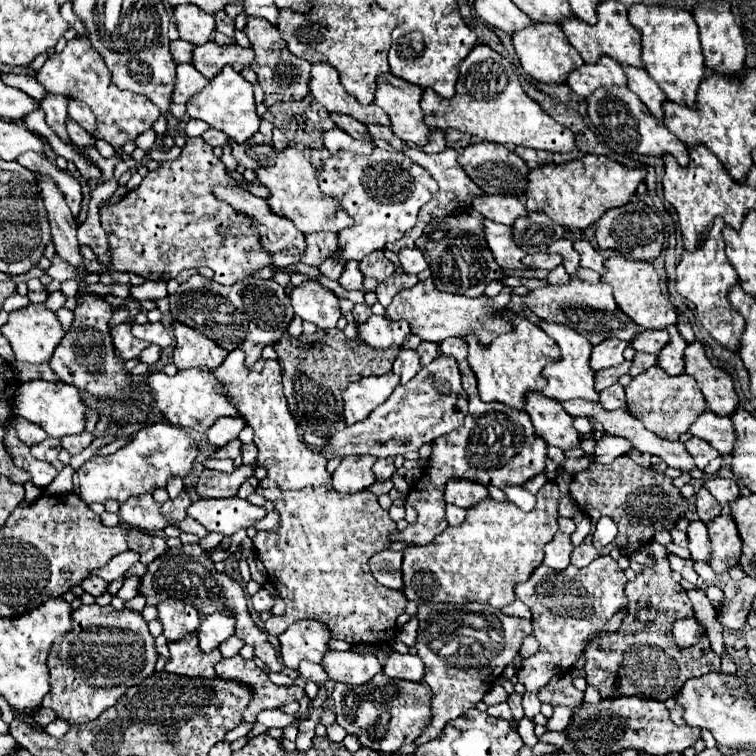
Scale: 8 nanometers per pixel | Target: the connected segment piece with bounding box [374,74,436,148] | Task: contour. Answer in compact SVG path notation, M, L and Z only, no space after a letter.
M380 74L374 102L390 116L392 130L398 138L422 148L430 142L432 132L436 130L422 124L420 98L422 88L416 84L398 80L394 74Z

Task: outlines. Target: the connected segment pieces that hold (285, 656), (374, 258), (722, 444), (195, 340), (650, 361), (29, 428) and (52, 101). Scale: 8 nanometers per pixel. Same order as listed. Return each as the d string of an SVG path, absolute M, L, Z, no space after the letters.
M298 620L284 634L280 634L282 660L290 670L298 670L302 660L322 662L330 650L330 630L318 620Z
M376 250L360 262L360 272L364 274L364 278L374 278L378 282L392 276L394 270L396 266L384 256L384 250Z
M704 410L702 416L690 426L690 432L718 450L718 456L704 468L706 474L714 474L734 450L734 426L730 424L730 418L720 418L714 412Z
M172 322L172 330L176 336L176 348L174 348L174 364L184 368L208 368L214 370L220 366L226 358L226 348L218 348L208 336L202 336L198 330Z
M636 352L634 362L632 362L632 368L630 368L630 374L632 374L632 376L638 376L638 374L646 372L650 366L656 366L656 364L658 364L658 356L656 356L656 354Z
M16 418L16 420L14 420L14 428L16 428L16 432L18 432L18 438L20 438L24 444L28 444L28 446L38 444L42 438L48 438L48 434L44 432L42 426L38 426L38 424L34 424L34 422L26 420L26 418Z
M46 92L46 96L40 100L40 108L46 112L46 122L50 124L50 128L64 140L70 142L66 136L66 108L68 108L68 98L62 94L52 94Z

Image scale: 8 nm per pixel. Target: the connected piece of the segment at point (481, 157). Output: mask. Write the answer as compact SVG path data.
M474 142L470 146L466 146L464 150L460 150L458 162L462 164L462 168L466 170L466 174L474 180L474 184L478 188L482 188L486 194L512 194L512 196L524 196L526 192L526 184L528 184L528 174L530 168L526 166L526 162L516 156L512 150L508 150L502 144L494 144L494 142Z

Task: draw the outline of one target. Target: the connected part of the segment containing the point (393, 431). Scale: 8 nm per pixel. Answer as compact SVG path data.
M440 354L434 358L434 362L422 366L418 376L414 376L410 382L400 384L392 392L392 396L382 406L378 406L366 420L346 426L338 434L334 434L322 454L326 458L330 458L332 452L340 456L372 454L376 458L386 458L416 452L422 444L460 428L464 424L466 414L468 398L460 384L458 362L454 362L454 358L446 354Z

